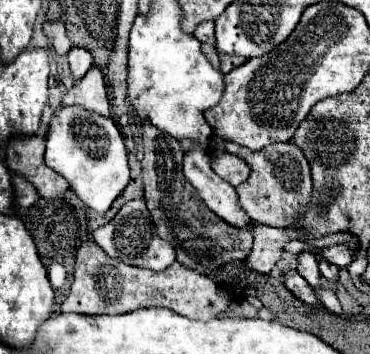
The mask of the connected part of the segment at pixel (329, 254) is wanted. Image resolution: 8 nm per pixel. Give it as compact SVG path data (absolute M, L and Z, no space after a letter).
M336 244L336 246L328 246L322 250L322 258L328 260L330 264L336 264L336 266L348 266L354 258L354 250L346 244Z

